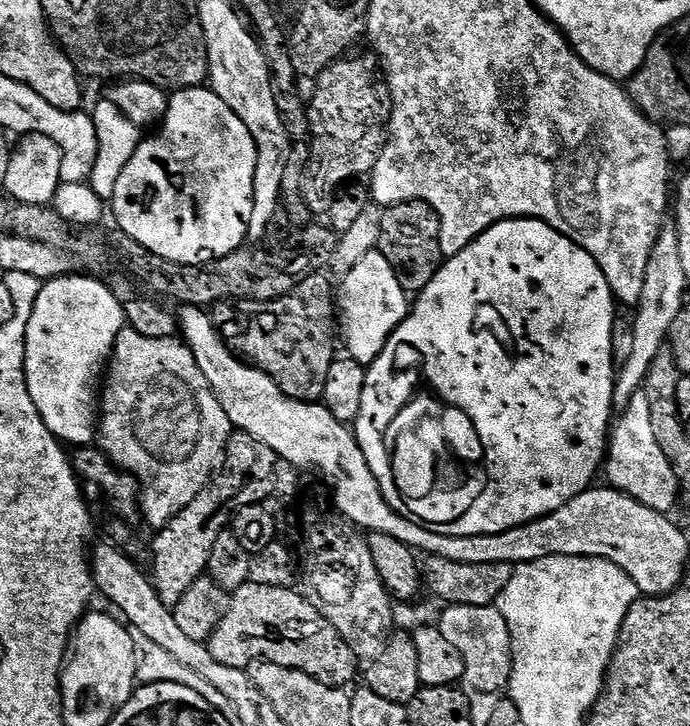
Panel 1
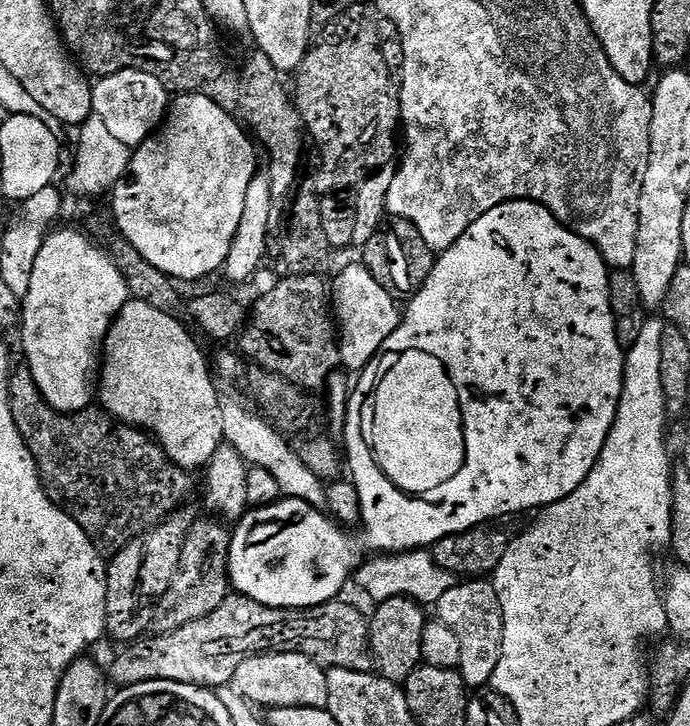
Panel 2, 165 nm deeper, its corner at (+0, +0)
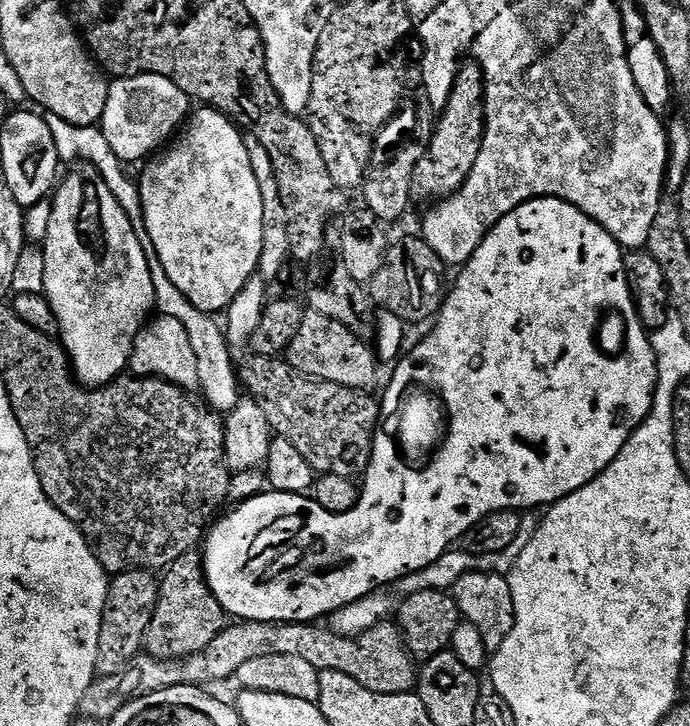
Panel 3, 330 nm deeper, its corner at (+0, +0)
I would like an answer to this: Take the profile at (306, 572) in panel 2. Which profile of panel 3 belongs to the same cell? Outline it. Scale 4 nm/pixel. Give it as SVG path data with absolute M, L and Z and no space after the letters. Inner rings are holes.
M539 196L537 200L528 200L503 216L488 231L478 250L474 250L474 254L459 269L460 277L456 285L447 289L438 313L440 324L431 325L432 340L426 341L424 348L409 347L395 361L392 381L384 392L384 400L382 396L379 401L380 423L376 425L376 437L372 443L372 461L363 477L357 504L346 513L331 513L319 506L292 508L292 494L265 490L237 503L229 516L221 515L221 520L217 519L207 529L202 544L204 576L225 613L229 617L236 616L232 618L240 622L253 620L275 624L310 624L323 621L324 615L325 619L363 596L387 589L387 584L395 585L409 572L430 566L430 562L442 558L442 554L455 545L452 544L455 540L456 543L463 541L464 535L482 518L495 512L543 509L557 504L602 474L602 470L606 470L606 466L618 458L622 446L626 446L637 426L648 416L652 409L652 393L656 391L656 355L650 332L636 312L628 274L624 271L625 253L620 243L606 234L598 222L557 196Z

